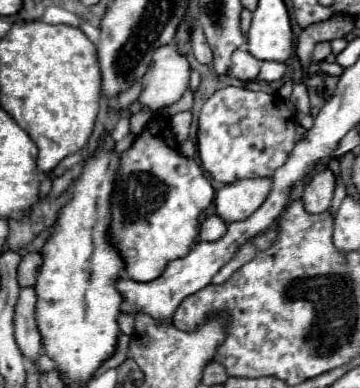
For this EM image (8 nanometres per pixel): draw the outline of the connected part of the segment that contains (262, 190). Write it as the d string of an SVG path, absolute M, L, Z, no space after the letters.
M271 177L261 179L239 179L237 183L223 185L215 193L215 207L217 215L225 221L243 221L247 219L255 209L261 207L261 203L267 199L271 191Z

